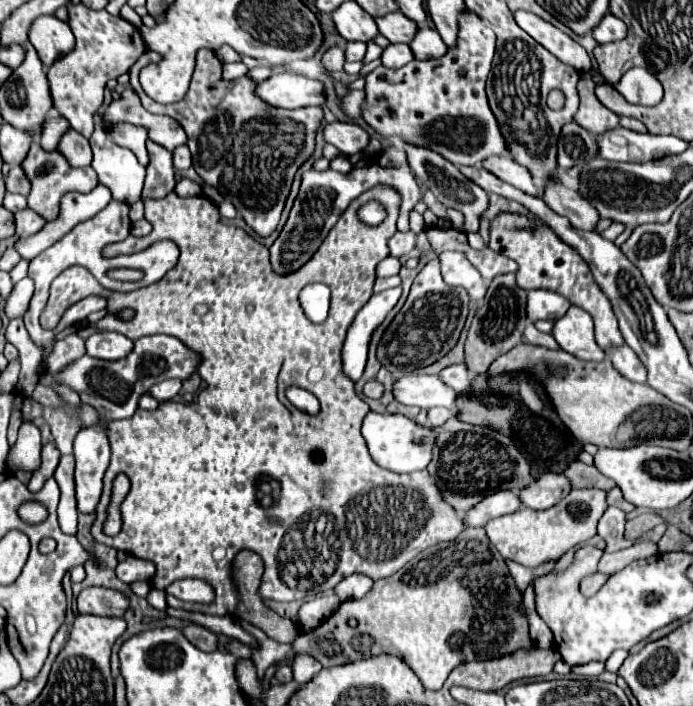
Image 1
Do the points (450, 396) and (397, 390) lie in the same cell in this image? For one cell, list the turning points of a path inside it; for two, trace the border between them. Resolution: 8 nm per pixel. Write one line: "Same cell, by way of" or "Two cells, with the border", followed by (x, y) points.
Same cell, by way of (423, 390)

